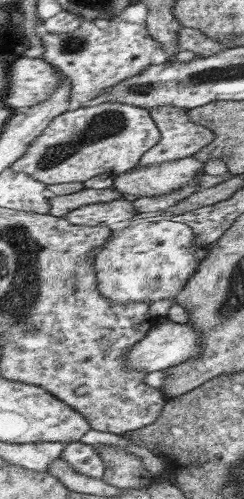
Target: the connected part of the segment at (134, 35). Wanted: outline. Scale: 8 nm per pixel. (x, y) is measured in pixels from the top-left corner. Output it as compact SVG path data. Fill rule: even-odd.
M115 18L82 20L73 31L67 33L49 33L40 30L40 38L44 48L40 58L52 67L57 67L63 72L63 75L71 80L68 97L70 109L95 102L95 98L101 97L103 92L108 92L109 88L115 87L120 81L137 76L145 69L149 69L151 66L149 55L159 47L159 43L156 43L143 24L130 23Z

